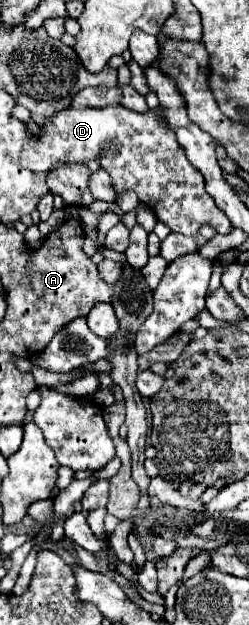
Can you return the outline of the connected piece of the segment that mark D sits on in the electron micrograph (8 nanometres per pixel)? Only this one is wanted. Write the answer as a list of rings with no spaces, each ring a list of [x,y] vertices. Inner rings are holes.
[[[123,105],[99,109],[67,107],[47,119],[35,141],[21,153],[21,165],[33,173],[49,173],[59,165],[87,163],[91,159],[99,161],[111,175],[117,195],[135,191],[139,201],[153,209],[157,219],[169,225],[171,231],[195,235],[203,225],[209,225],[221,235],[231,233],[231,221],[227,221],[227,215],[205,191],[203,175],[189,163],[175,133],[171,133],[165,119],[159,119],[155,111],[135,113]]]

